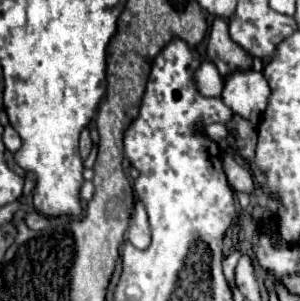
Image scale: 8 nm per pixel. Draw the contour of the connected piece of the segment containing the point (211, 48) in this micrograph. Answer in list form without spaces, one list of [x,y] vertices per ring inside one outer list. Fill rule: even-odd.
[[[216,17],[212,23],[206,51],[208,51],[208,59],[216,63],[222,77],[230,75],[232,71],[252,67],[252,57],[238,43],[230,39],[228,21],[224,21],[222,17]]]

